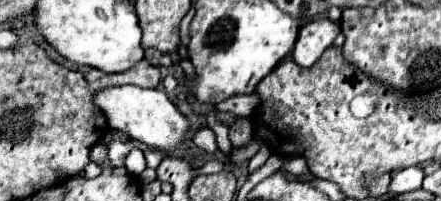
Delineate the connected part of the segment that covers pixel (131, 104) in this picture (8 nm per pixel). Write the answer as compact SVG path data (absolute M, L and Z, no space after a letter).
M115 85L103 87L95 93L93 103L105 113L105 119L111 129L127 133L131 139L137 139L153 149L163 153L171 153L183 141L187 133L187 119L177 111L177 107L169 101L163 89L143 89L137 85Z

